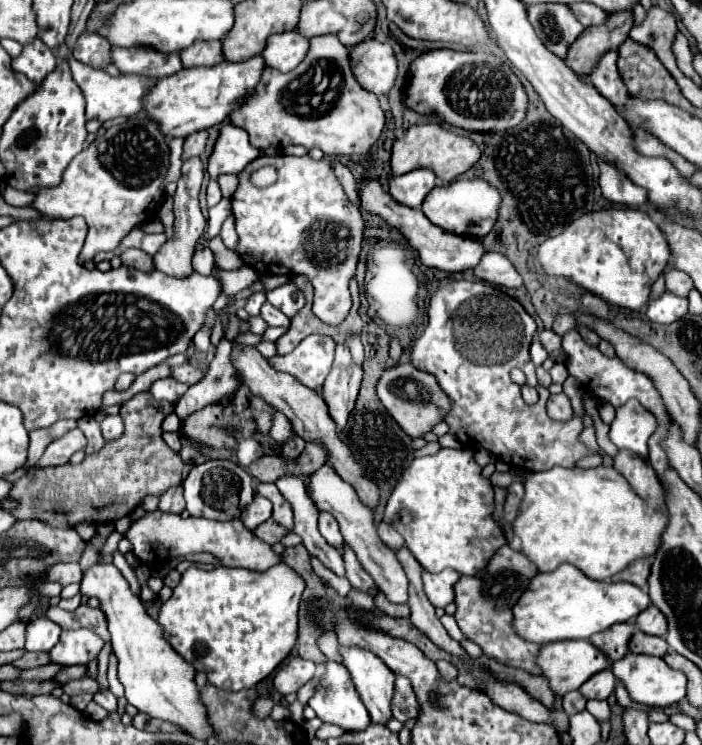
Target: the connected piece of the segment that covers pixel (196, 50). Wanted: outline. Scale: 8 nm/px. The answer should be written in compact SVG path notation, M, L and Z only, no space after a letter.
M197 41L191 47L183 49L181 53L183 67L211 67L223 61L223 51L221 51L221 41Z

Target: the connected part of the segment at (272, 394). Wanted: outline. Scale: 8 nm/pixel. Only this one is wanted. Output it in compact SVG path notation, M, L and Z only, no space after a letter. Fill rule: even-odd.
M233 341L231 359L235 359L235 369L239 371L241 379L245 379L245 385L251 387L253 395L261 395L261 399L265 399L265 403L269 403L269 405L277 407L277 411L285 413L287 419L291 421L295 433L303 441L323 443L323 447L329 451L327 463L331 463L331 467L341 475L341 479L345 479L347 483L353 485L361 503L365 503L371 511L375 511L379 505L379 487L371 479L365 479L361 465L353 459L351 451L345 449L345 443L337 437L335 423L329 417L329 409L327 409L323 397L319 397L313 389L307 389L305 385L301 385L295 377L281 373L281 371L273 371L273 367L269 367L269 361L255 347L241 347L237 341Z

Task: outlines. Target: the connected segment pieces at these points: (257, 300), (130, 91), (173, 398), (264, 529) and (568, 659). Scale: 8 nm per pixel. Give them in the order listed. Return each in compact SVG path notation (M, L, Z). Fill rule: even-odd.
M263 291L253 293L253 295L247 299L245 311L247 311L249 315L259 315L259 309L261 309L261 305L263 305L265 301L267 301L267 299L265 299L265 293L263 293Z
M69 57L69 65L71 65L71 73L75 83L79 85L85 101L87 101L87 119L97 119L101 123L105 123L107 119L115 119L115 117L131 117L135 113L139 113L143 109L143 97L147 95L149 87L153 85L151 79L147 77L137 77L137 75L119 75L119 77L111 77L105 71L97 71L89 65L83 65L79 61L75 61L73 57Z
M159 379L159 381L155 381L153 385L151 385L151 393L153 393L153 397L155 399L159 399L159 401L169 401L169 403L177 403L179 401L179 397L187 391L189 387L187 385L183 385L183 383L179 383L179 381L175 381L175 379Z
M269 519L269 521L261 523L253 533L255 533L257 537L261 537L265 543L275 545L275 543L279 543L279 541L289 533L289 529L281 527L281 525L279 525L279 523L275 523L273 519Z
M555 641L541 647L537 655L537 667L541 669L543 677L551 685L555 695L565 695L569 691L577 691L595 671L603 671L609 667L609 659L593 647L589 641Z

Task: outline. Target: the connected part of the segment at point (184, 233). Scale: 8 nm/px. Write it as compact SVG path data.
M193 157L193 159L185 159L183 161L183 173L177 181L177 191L173 195L173 201L175 201L175 207L173 207L173 213L175 213L175 225L173 225L173 237L165 241L165 245L161 247L161 251L157 251L157 255L153 257L155 259L155 267L171 277L189 277L193 273L193 267L191 267L191 257L193 257L193 251L195 251L195 245L197 245L197 239L203 235L203 229L207 225L201 209L199 209L199 189L201 189L203 182L203 162L199 157Z

